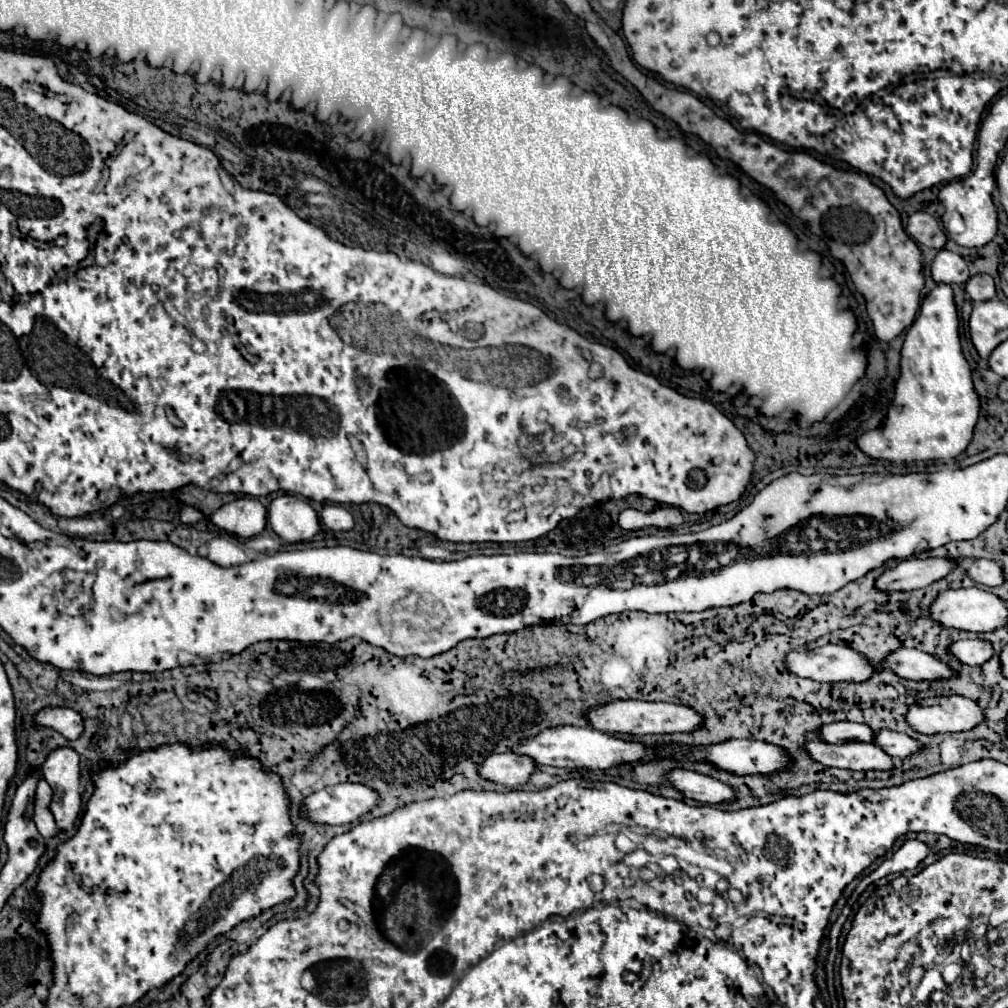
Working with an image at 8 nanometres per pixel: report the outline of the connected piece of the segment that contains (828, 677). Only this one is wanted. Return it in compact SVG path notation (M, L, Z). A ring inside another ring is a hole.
M826 645L812 651L792 651L784 663L790 673L814 681L866 681L874 673L864 655L840 645Z

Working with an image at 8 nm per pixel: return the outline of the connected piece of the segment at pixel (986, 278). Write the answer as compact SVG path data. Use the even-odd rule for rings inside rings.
M974 275L966 283L966 293L972 297L972 301L986 301L996 297L994 279L990 275Z

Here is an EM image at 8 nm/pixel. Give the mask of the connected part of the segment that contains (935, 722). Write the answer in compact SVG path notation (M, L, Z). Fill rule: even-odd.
M960 695L928 697L924 701L916 701L916 705L910 705L906 713L908 725L924 735L968 731L982 719L982 709L974 701Z

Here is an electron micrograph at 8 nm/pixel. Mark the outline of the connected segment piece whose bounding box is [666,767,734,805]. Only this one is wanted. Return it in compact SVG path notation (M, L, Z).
M684 767L670 769L666 773L666 779L684 797L694 799L694 801L714 805L714 803L722 803L722 801L728 801L734 797L732 787L724 785L722 781L708 777L708 775L702 775L702 773L696 773L696 771L690 771L690 769L684 769Z

